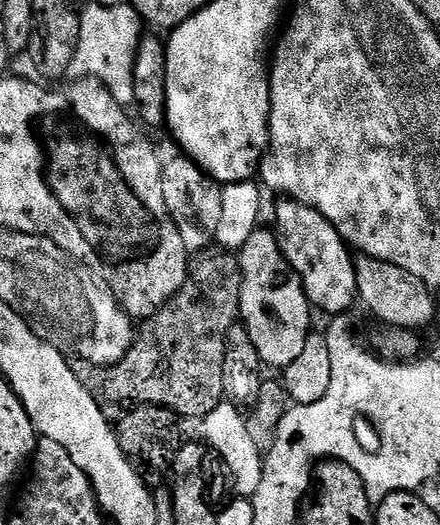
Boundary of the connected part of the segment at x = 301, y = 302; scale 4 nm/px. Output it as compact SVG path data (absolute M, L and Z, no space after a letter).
M256 229L238 252L243 270L243 288L239 313L241 324L248 331L249 341L259 354L260 364L276 369L288 367L301 353L311 327L313 307L307 300L303 283L289 261L282 255L274 230Z

